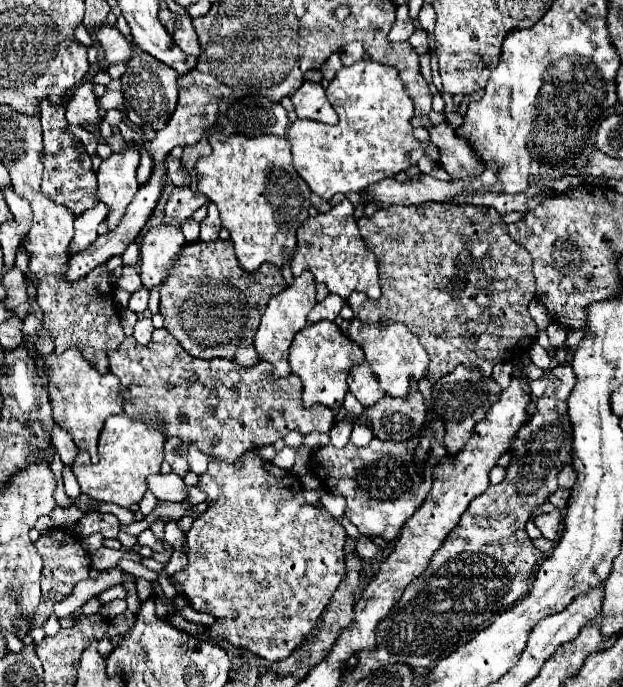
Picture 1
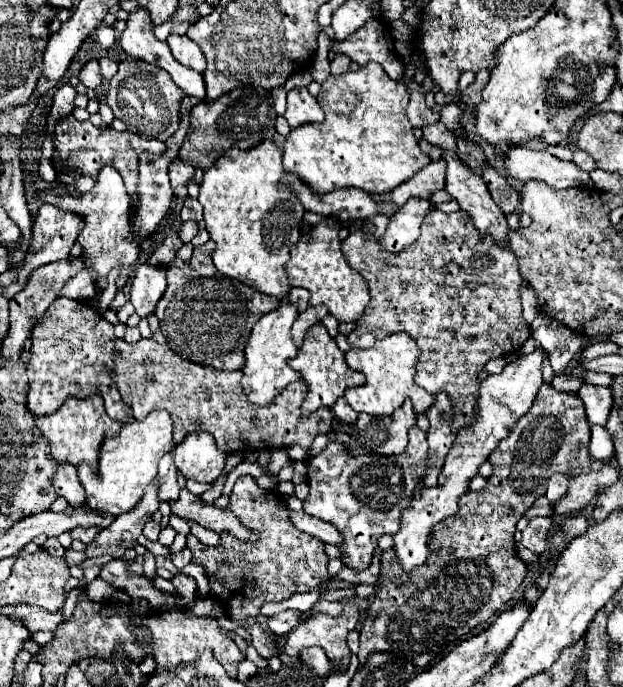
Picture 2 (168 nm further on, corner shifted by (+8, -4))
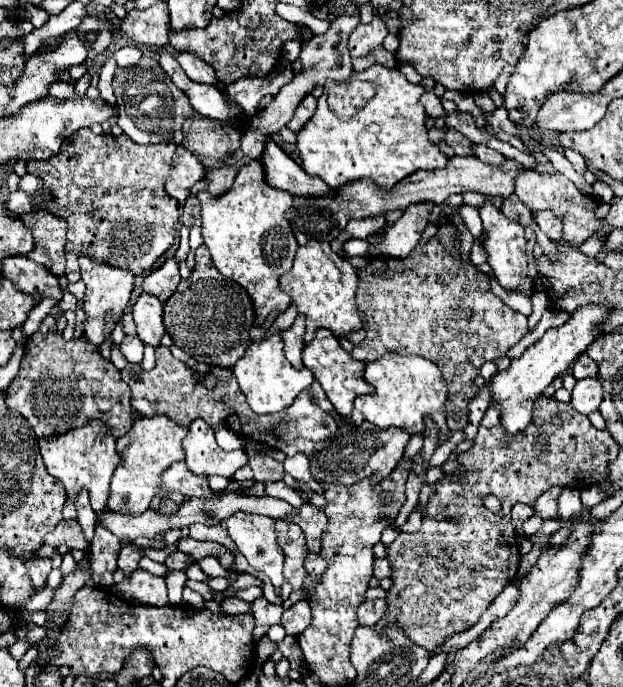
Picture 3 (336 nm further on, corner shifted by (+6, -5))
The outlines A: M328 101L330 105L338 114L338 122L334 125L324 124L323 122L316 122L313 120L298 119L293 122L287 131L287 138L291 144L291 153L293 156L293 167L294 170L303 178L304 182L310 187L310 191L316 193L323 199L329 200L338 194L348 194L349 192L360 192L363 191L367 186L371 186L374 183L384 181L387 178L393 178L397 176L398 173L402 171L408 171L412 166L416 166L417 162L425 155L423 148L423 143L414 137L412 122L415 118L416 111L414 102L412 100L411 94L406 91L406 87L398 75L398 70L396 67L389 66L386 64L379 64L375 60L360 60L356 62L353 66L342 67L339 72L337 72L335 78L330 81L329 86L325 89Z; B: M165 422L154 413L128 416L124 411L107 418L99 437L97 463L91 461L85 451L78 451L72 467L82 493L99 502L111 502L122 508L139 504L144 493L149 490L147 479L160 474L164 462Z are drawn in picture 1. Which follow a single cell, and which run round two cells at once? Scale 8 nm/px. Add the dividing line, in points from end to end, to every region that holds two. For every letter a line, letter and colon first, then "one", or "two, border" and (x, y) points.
A: one
B: one

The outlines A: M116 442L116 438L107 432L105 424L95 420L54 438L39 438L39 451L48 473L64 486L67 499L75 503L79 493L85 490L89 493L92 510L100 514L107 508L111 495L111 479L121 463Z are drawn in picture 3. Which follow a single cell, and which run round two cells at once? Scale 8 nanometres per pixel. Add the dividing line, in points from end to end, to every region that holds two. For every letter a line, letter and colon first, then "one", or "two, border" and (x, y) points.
A: one

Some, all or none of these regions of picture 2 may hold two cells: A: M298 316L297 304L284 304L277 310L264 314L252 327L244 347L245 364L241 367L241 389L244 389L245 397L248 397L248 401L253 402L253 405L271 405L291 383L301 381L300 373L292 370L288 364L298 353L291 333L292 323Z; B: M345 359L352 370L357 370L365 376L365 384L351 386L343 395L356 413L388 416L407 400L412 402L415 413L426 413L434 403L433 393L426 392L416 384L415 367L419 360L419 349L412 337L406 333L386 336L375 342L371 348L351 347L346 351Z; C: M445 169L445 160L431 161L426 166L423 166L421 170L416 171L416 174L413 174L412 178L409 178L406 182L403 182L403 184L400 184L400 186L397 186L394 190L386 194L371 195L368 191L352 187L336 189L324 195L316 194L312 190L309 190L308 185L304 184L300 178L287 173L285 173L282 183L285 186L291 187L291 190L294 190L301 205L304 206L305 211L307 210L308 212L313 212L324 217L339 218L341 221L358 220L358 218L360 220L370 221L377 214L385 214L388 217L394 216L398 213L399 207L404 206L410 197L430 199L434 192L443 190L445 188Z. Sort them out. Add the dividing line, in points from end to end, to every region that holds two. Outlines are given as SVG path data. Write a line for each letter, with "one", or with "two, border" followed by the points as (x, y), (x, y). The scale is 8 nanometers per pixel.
A: one
B: one
C: two, border (370, 196), (378, 201), (393, 201), (398, 207)

